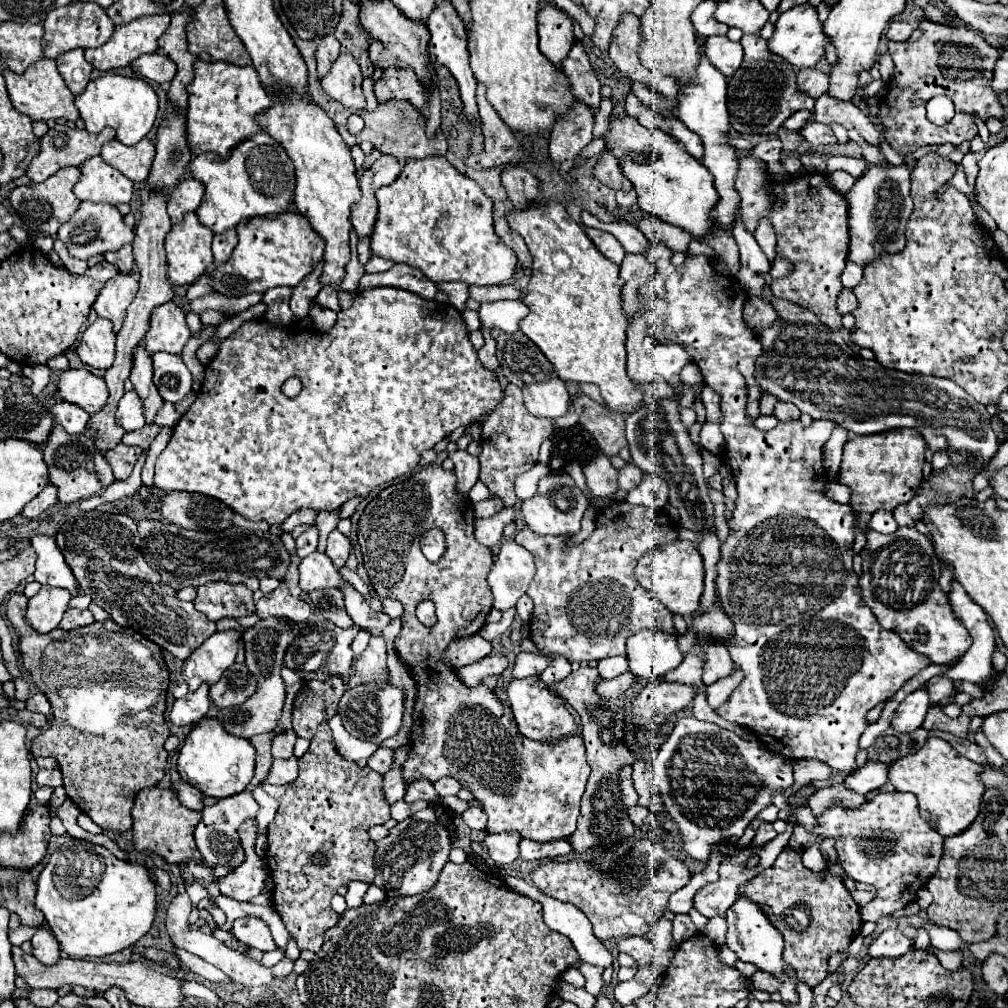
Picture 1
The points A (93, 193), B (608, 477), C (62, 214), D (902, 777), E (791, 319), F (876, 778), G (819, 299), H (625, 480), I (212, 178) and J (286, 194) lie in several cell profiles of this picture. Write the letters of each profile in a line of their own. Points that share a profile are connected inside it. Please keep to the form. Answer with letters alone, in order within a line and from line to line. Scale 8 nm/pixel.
A
B
C
D
E
F
G
H
I J

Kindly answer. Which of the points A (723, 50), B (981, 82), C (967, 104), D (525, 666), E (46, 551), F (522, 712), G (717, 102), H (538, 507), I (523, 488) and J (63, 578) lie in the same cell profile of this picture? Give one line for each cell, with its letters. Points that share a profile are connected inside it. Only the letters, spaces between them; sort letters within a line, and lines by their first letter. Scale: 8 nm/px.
A
B C
D
E J
F
G
H
I

